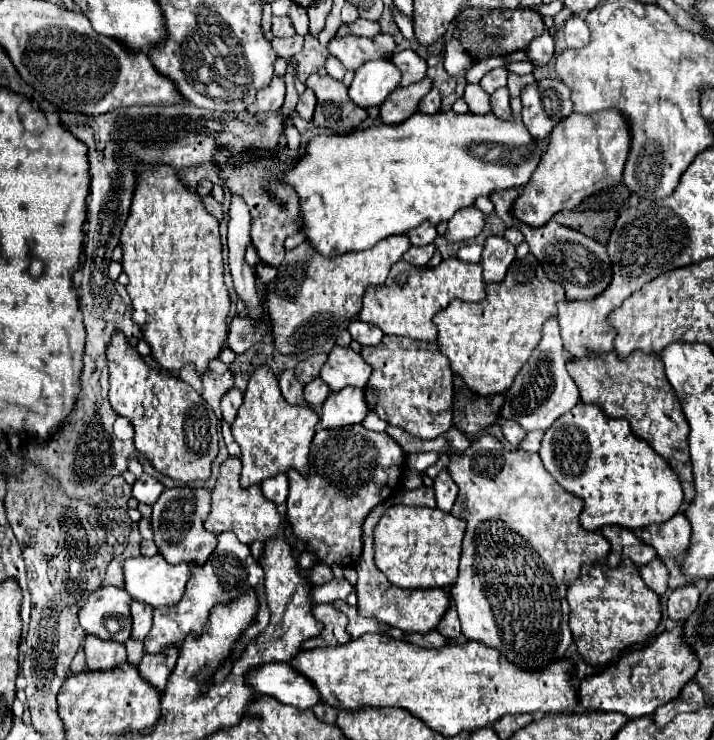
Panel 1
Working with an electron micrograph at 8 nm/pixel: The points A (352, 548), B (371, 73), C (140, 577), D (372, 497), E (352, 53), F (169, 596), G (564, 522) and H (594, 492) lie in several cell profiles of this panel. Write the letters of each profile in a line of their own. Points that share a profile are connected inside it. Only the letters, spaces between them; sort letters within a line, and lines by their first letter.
A D
B
C F
E
G
H

